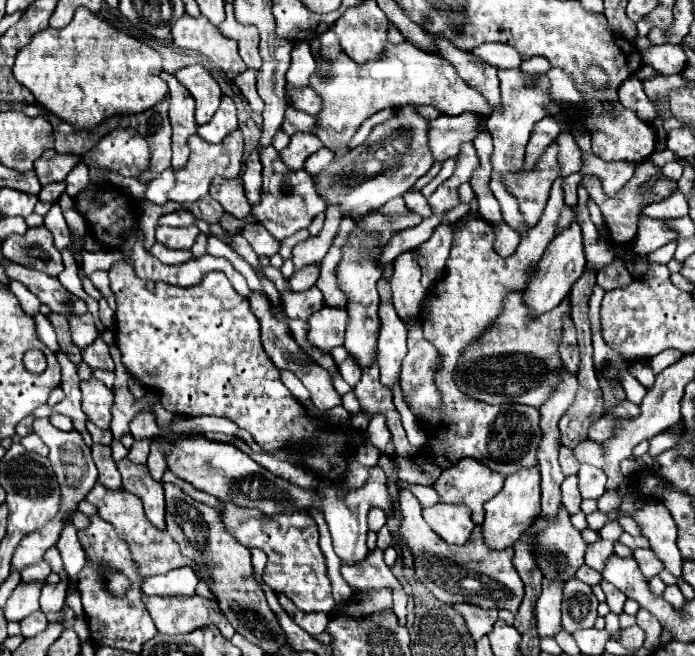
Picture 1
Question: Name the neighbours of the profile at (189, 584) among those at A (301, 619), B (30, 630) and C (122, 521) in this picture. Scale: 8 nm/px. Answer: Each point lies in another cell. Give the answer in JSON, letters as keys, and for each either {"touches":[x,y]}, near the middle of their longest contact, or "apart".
{"A":"apart","B":"apart","C":{"touches":[176,567]}}

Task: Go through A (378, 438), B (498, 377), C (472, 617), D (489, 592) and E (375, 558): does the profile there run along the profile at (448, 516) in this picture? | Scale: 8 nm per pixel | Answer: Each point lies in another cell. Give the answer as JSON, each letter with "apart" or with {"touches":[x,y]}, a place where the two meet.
{"A":"apart","B":"apart","C":"apart","D":{"touches":[441,536]},"E":"apart"}

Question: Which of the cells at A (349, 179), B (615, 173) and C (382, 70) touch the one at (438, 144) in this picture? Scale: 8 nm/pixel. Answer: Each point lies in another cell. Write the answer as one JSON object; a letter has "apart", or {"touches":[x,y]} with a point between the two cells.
{"A":{"touches":[428,142]},"B":"apart","C":{"touches":[464,112]}}

